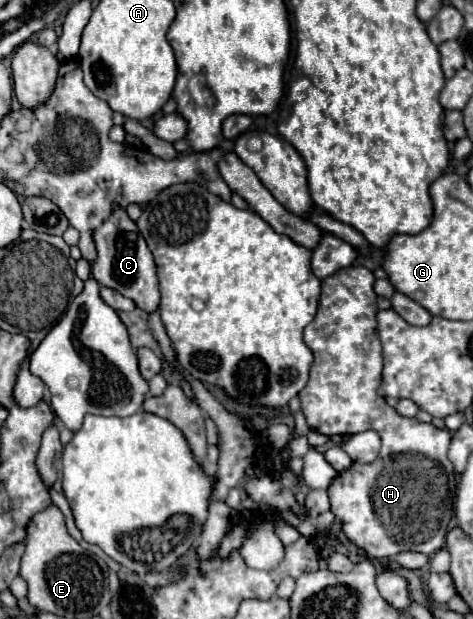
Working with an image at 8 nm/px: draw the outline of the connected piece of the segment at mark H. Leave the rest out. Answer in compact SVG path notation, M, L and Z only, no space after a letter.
M352 265L326 279L322 279L322 297L314 321L304 329L304 341L314 353L310 367L310 379L300 391L302 413L310 429L328 437L360 433L362 429L374 429L382 439L380 457L374 465L352 465L338 473L328 487L330 511L342 523L346 537L366 551L372 559L394 557L402 551L418 551L432 555L444 547L448 523L454 515L456 473L448 459L448 447L452 435L448 429L436 429L432 423L420 423L414 417L402 417L394 407L378 395L382 373L382 345L376 333L376 293L374 275L362 265Z

